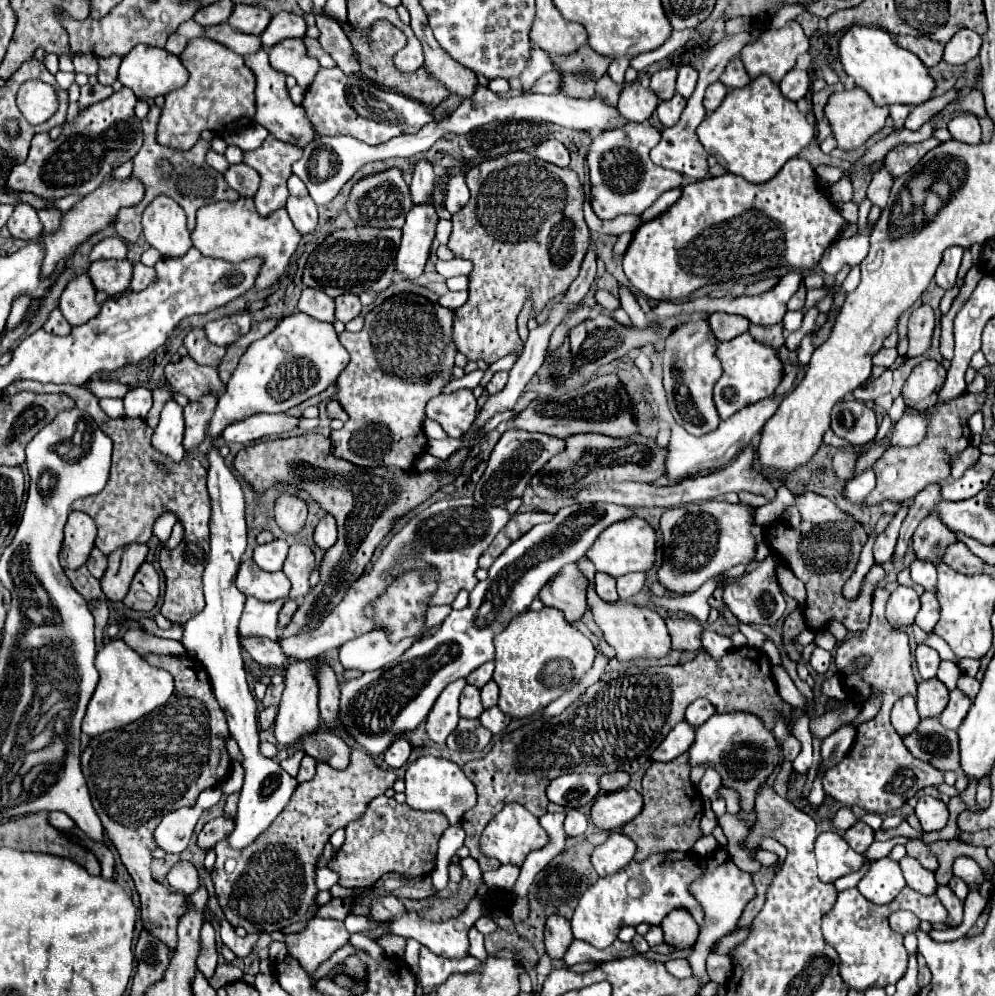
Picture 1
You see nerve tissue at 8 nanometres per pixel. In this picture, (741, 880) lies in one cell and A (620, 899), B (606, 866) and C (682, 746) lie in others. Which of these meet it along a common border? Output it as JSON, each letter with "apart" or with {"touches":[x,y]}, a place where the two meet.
{"A":{"touches":[694,896]},"B":"apart","C":"apart"}

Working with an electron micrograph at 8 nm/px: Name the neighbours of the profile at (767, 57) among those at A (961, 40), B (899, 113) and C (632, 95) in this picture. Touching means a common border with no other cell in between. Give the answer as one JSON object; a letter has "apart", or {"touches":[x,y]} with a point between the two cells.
{"A":"apart","B":"apart","C":"apart"}

